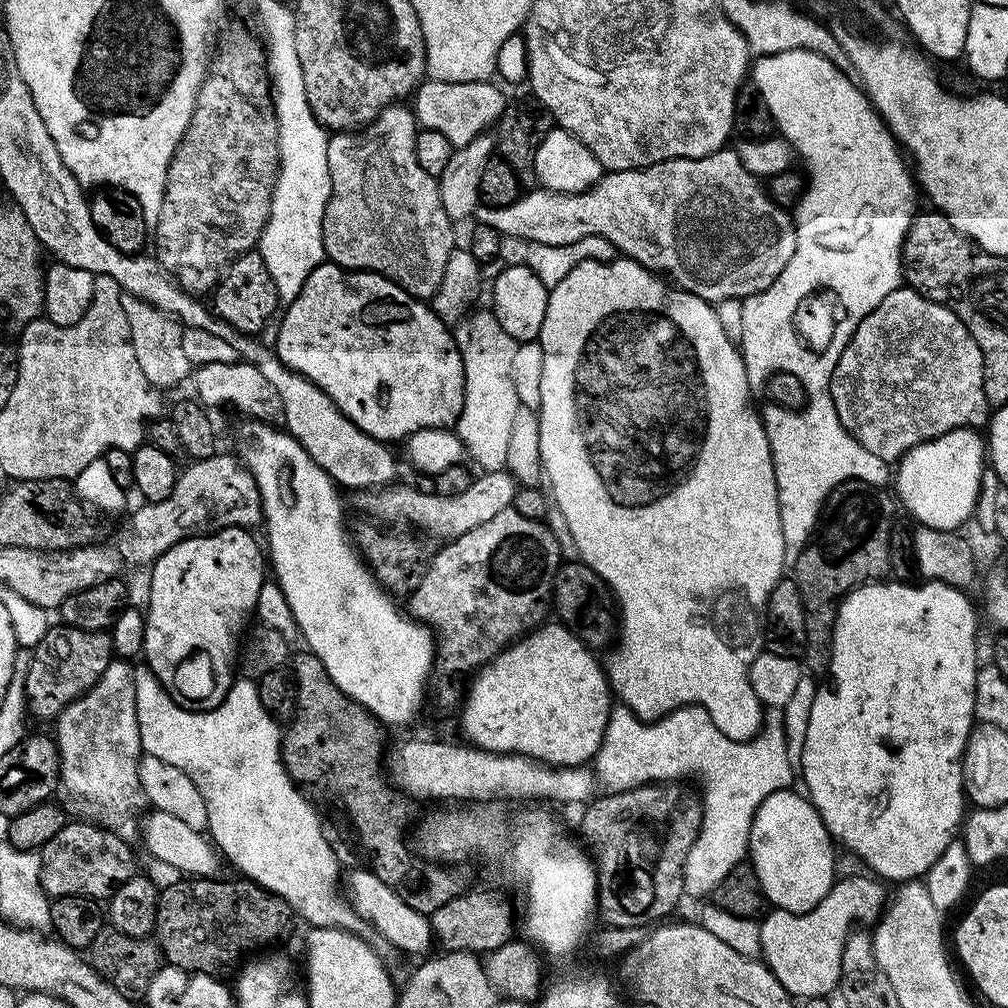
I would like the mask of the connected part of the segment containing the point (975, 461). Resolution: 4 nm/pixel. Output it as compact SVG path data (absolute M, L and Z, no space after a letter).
M959 428L914 446L898 461L894 468L895 495L923 527L951 532L973 519L985 483L984 468L986 472L985 437L975 428Z

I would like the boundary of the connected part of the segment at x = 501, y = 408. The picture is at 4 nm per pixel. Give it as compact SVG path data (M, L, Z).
M491 311L475 312L465 316L454 328L456 349L464 363L464 405L462 414L456 419L454 431L464 444L470 460L477 464L477 469L502 472L508 467L506 453L510 443L510 429L514 423L514 410L520 408L518 394L514 394L514 382L510 379L510 365L518 341L510 338L506 330L502 330L498 318Z

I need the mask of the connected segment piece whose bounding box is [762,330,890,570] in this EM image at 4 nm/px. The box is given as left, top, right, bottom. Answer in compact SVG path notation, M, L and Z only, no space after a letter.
M838 330L836 342L832 346L820 336L820 392L810 393L810 388L804 388L806 399L799 410L771 402L765 403L765 408L762 408L780 503L784 566L788 570L795 569L798 554L802 554L817 531L816 519L820 516L820 507L825 507L829 494L837 486L845 480L861 480L867 484L884 486L890 480L889 461L874 458L866 446L862 446L847 432L838 418L838 410L834 410L834 402L828 392L834 366L853 334L854 330Z

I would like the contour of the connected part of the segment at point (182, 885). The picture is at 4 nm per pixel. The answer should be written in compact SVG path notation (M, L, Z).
M176 879L180 880L159 889L154 929L161 957L171 967L183 968L189 974L201 972L224 978L227 972L235 973L249 954L272 946L267 944L282 939L292 928L294 913L291 906L253 880Z

